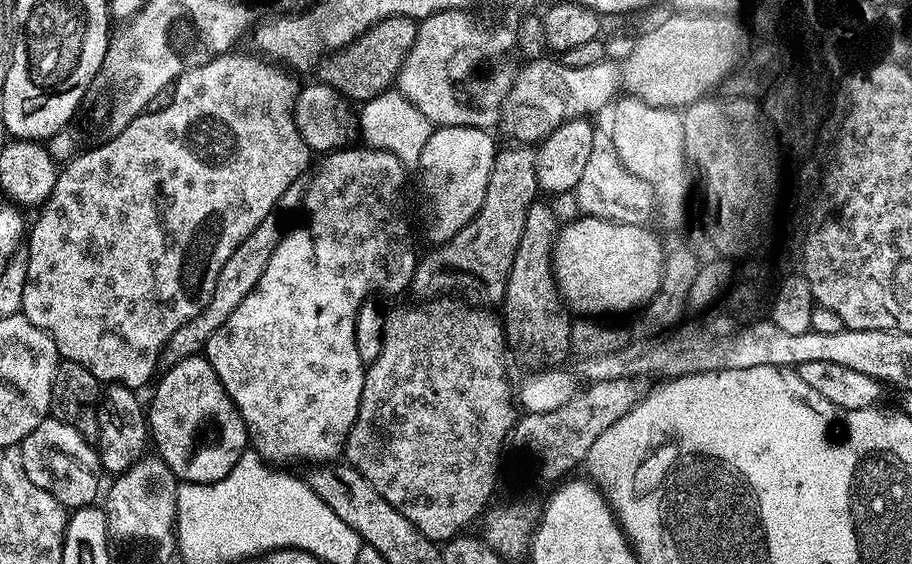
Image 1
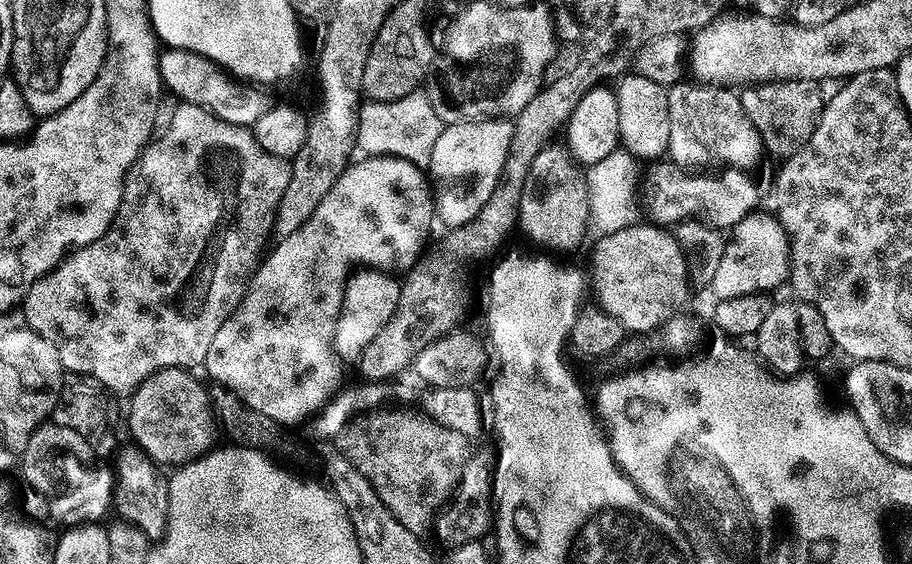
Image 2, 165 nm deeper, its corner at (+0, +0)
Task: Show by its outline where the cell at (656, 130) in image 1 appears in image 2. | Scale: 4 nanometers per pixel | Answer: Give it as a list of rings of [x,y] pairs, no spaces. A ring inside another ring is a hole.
[[[624,74],[615,81],[614,91],[618,104],[619,147],[636,157],[637,161],[659,161],[667,153],[670,142],[668,89],[658,86],[658,82],[650,82],[650,78]]]

